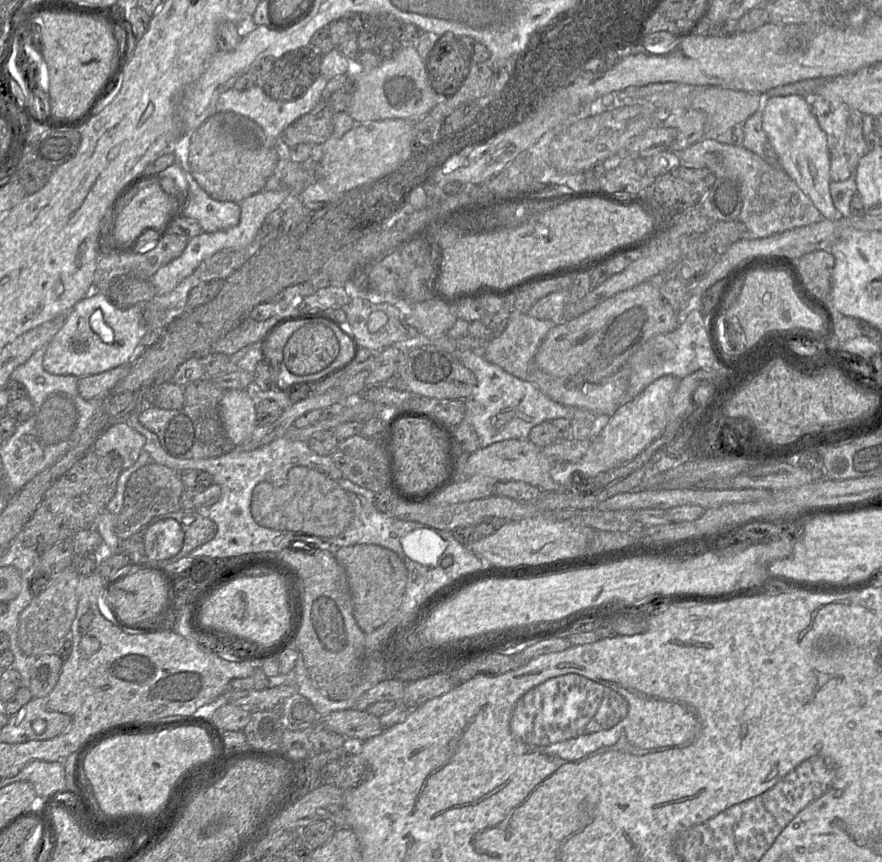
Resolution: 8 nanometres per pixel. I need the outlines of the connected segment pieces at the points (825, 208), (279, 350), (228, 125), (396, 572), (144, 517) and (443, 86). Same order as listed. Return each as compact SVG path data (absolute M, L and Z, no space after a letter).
M800 95L763 98L762 127L777 153L779 166L811 199L822 217L828 220L841 218L829 191L831 178L827 136L812 111L809 98Z
M315 318L287 322L269 338L266 353L275 369L276 388L286 391L300 383L316 383L346 365L355 350L355 340L338 325Z
M217 112L210 118L208 118L199 128L194 130L190 134L190 153L189 153L190 173L196 180L196 182L202 187L202 189L205 190L215 200L240 203L249 196L263 190L268 178L273 174L273 171L279 159L280 159L280 139L278 142L270 140L265 135L262 128L256 122L234 112Z
M371 544L341 547L335 558L347 575L354 618L364 633L370 633L386 623L400 607L408 581L405 564L393 551Z
M150 462L129 478L124 492L124 504L115 523L115 533L120 540L131 537L158 516L181 510L180 499L185 487L180 473L155 462Z
M443 34L425 62L432 88L441 97L451 97L469 74L471 53L455 35Z

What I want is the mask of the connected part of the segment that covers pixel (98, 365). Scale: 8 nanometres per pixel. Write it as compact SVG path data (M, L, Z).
M104 293L85 297L67 313L64 325L48 343L43 368L52 375L82 378L130 364L147 330L142 305L120 309Z

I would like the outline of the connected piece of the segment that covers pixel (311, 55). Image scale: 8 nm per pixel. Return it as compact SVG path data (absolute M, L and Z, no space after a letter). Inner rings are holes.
M304 45L276 59L272 71L261 78L264 92L276 101L288 102L304 95L320 75L324 54Z

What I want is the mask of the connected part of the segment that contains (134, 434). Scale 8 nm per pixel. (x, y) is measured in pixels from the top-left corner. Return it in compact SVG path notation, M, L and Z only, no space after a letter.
M127 422L109 427L95 441L92 452L97 454L117 453L123 461L123 470L132 467L144 450L145 437Z

